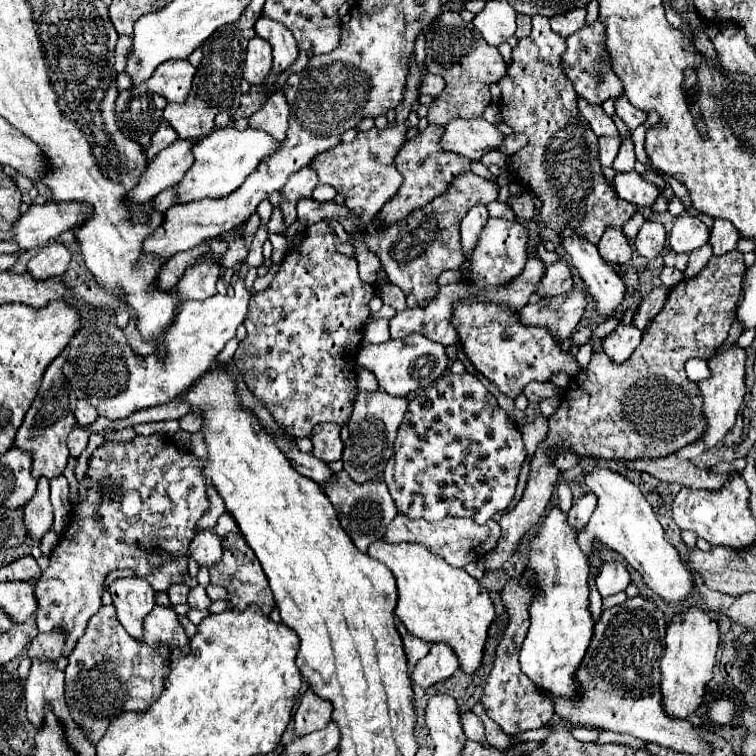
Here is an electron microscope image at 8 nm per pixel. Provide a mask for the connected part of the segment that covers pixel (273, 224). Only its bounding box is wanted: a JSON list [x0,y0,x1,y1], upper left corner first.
[268,207,286,235]

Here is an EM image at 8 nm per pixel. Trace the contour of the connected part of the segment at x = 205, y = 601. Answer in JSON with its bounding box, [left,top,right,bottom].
[188,585,212,609]

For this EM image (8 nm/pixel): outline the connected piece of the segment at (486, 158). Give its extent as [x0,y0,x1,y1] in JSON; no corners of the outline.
[480,151,508,167]

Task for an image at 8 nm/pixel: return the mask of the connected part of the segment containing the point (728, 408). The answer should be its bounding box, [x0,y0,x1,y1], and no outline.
[696,345,746,449]

